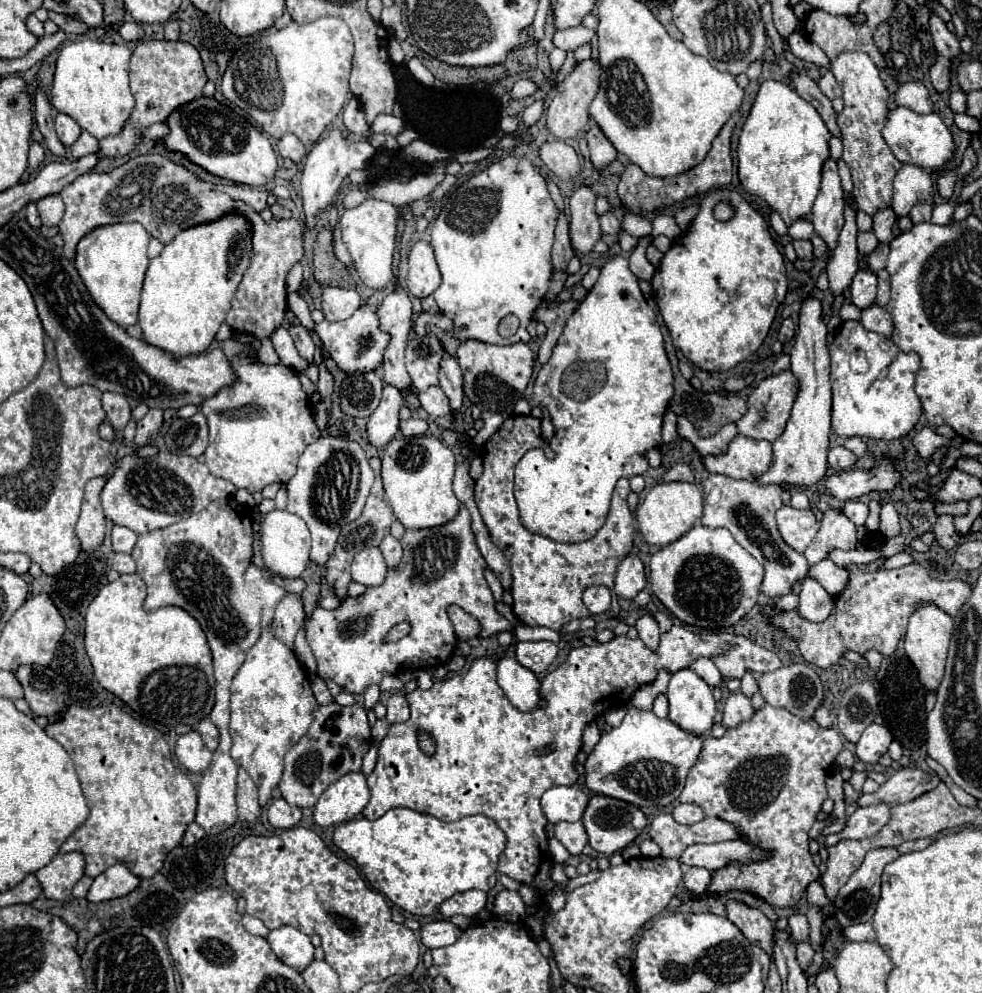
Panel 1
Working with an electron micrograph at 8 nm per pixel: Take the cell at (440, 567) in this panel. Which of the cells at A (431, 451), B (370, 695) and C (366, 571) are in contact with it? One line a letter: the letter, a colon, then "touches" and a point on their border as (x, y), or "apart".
A: touches (438, 525)
B: touches (368, 687)
C: touches (381, 583)

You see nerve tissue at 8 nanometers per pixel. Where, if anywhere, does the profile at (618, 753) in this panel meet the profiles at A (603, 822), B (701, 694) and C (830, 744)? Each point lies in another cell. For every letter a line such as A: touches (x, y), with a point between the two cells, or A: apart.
A: touches (619, 799)
B: touches (683, 729)
C: touches (690, 768)

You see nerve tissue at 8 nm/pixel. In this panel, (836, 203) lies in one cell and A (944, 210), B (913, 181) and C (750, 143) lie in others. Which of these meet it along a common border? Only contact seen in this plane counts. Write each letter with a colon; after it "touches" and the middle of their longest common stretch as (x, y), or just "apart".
A: apart
B: apart
C: touches (819, 189)

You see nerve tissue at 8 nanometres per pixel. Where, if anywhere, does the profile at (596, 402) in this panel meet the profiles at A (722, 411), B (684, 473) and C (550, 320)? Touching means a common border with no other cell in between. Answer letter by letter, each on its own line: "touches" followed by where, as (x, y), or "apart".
A: touches (669, 401)
B: apart
C: touches (560, 334)

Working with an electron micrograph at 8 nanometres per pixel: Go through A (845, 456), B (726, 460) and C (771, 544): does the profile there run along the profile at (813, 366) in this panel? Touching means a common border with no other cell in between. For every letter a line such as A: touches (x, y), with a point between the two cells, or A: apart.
A: touches (827, 457)
B: touches (770, 464)
C: touches (769, 484)

